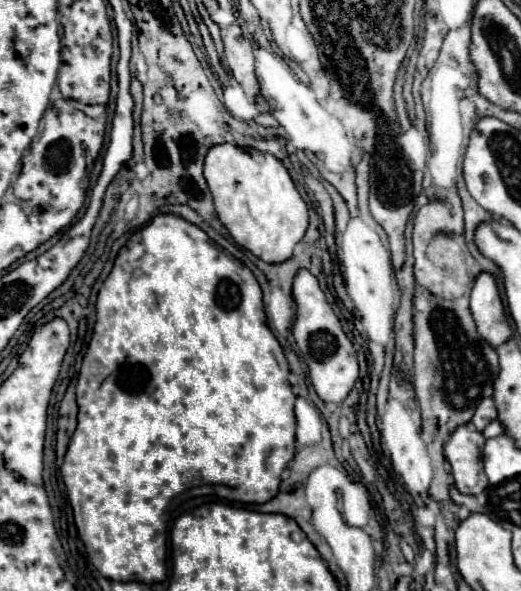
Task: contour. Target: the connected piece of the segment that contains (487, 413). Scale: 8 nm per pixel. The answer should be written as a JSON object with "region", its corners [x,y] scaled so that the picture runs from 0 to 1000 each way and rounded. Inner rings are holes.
{"region":[[[929,673],[929,677],[917,684],[906,714],[910,714],[910,721],[925,731],[929,721],[933,721],[937,714],[952,711],[952,707],[956,707],[956,694],[952,694],[952,687],[948,687],[948,677],[944,677],[944,673]]]}

